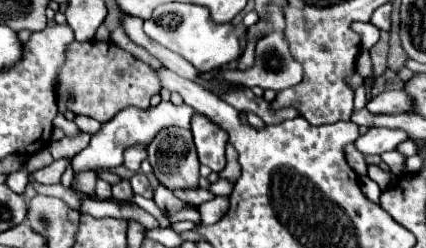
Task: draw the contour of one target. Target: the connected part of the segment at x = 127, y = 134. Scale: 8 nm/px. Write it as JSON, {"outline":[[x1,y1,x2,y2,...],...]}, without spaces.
{"outline":[[161,101,157,107,149,107,149,109,127,107,127,109,119,111,111,121,103,123,101,129,95,135,91,135,89,145,71,159,73,173,119,167,123,163,123,151,127,147,131,147,135,143,151,143,155,139,155,135,167,127,185,127,187,129,193,113,195,111,189,105,173,105,171,101]]}

